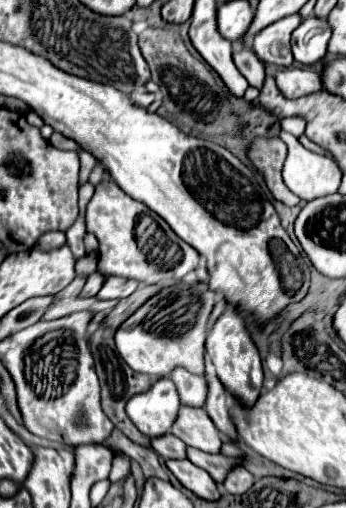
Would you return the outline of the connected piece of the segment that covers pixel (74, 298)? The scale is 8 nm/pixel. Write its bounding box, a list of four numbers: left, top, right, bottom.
[42,276,88,320]

